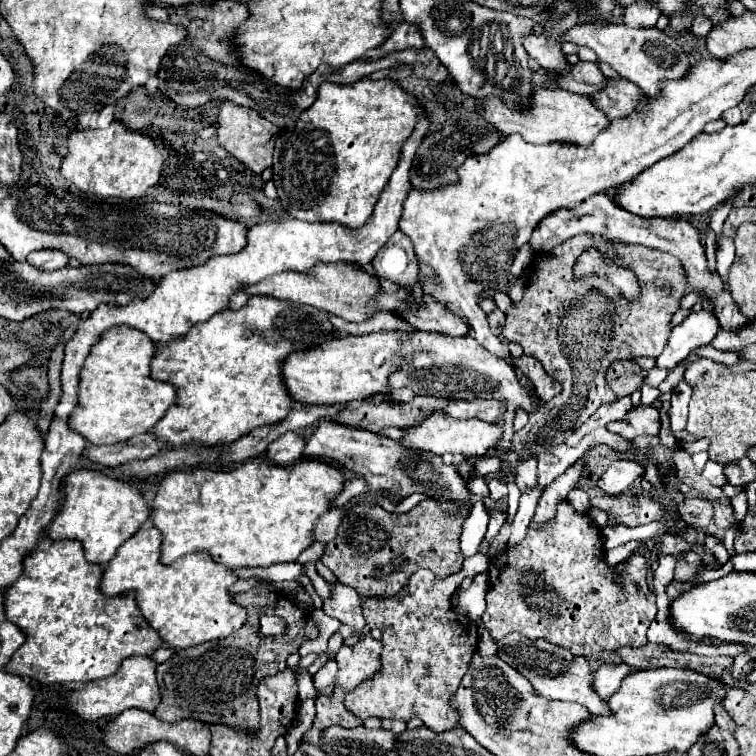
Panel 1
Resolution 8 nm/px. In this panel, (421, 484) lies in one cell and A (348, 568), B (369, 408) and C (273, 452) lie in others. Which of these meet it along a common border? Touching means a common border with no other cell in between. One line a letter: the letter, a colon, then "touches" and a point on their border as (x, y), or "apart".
A: touches (440, 504)
B: touches (354, 426)
C: touches (303, 448)

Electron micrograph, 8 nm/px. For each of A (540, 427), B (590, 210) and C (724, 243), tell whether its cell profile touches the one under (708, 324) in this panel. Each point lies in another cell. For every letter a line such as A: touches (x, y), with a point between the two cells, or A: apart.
A: touches (666, 342)
B: touches (717, 319)
C: apart

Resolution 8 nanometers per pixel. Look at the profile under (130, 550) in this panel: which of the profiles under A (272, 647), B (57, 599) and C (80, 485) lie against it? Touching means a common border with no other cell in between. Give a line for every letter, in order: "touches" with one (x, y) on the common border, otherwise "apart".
A: touches (227, 635)
B: touches (135, 602)
C: touches (121, 545)

